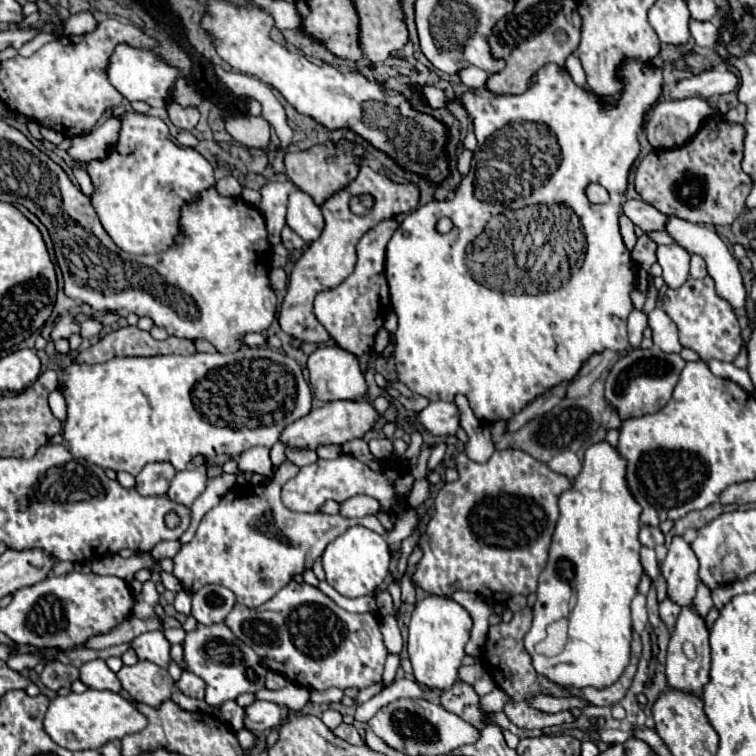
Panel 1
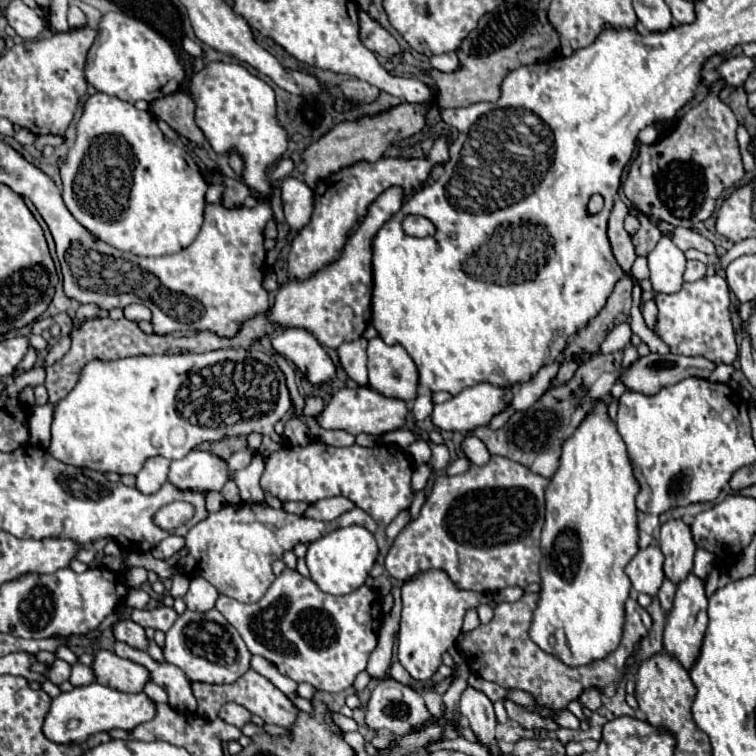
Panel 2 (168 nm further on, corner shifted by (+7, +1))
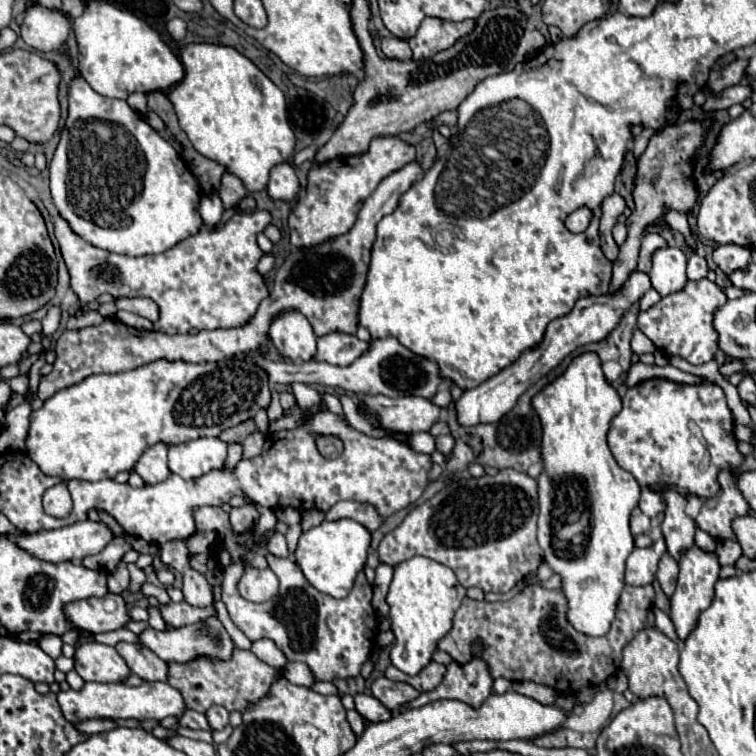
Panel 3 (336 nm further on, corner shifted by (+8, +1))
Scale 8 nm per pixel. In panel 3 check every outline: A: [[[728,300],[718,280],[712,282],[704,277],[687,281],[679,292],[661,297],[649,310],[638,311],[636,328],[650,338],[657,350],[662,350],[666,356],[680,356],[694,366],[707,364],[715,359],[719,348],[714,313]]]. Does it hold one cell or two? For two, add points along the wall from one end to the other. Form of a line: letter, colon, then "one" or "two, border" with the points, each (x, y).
A: one

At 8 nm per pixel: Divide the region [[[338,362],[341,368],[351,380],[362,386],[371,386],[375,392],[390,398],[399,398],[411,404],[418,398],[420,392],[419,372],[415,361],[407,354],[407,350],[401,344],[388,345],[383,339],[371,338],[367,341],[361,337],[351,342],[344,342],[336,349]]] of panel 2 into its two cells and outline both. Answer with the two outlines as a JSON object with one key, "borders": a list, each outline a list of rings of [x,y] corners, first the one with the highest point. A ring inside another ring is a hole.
{"borders":[[[[361,337],[351,342],[340,344],[335,350],[341,368],[359,387],[368,386],[367,354],[368,341]]],[[[371,338],[366,347],[368,386],[375,392],[390,398],[399,398],[411,404],[418,398],[420,392],[419,372],[415,361],[407,354],[407,350],[401,344],[388,345],[383,339]]]]}

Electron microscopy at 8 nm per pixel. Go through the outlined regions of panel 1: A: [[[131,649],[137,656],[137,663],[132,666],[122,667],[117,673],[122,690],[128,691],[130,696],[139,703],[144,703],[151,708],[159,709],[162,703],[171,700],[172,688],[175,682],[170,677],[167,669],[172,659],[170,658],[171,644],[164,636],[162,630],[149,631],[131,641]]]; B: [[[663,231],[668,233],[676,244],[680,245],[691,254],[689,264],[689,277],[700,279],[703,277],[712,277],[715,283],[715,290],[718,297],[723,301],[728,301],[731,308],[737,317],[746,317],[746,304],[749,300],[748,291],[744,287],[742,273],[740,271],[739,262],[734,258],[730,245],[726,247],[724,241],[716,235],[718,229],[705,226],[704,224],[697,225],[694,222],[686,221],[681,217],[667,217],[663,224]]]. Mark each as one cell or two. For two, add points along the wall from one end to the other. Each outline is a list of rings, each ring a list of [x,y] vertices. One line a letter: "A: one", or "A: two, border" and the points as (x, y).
A: two, border (137, 660), (149, 660), (166, 669)
B: two, border (691, 254), (697, 254), (703, 260), (708, 275)

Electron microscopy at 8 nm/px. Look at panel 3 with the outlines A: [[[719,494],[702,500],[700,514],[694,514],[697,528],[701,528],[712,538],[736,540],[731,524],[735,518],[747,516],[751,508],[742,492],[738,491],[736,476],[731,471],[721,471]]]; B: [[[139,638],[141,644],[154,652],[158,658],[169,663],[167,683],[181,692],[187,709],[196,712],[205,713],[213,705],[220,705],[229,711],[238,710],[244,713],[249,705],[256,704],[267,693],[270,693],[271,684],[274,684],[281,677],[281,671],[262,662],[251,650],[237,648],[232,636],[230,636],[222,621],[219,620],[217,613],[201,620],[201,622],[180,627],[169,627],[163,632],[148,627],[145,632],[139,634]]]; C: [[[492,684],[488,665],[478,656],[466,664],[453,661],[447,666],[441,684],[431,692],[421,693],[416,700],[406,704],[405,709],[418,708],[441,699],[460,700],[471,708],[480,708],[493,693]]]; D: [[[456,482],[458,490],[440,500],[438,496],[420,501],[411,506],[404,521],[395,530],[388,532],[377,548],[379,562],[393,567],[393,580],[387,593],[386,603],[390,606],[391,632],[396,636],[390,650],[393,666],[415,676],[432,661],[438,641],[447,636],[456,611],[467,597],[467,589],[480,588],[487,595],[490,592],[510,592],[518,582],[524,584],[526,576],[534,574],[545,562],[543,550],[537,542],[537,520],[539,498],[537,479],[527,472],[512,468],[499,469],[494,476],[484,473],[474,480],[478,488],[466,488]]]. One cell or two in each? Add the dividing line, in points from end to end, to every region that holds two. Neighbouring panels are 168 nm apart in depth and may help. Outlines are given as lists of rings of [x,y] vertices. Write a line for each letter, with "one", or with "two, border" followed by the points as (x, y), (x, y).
A: one
B: two, border (236, 647), (227, 660), (198, 656), (186, 663), (176, 663), (174, 661), (169, 663)
C: one
D: two, border (393, 567), (414, 555), (424, 555), (447, 565), (455, 578), (466, 589)

